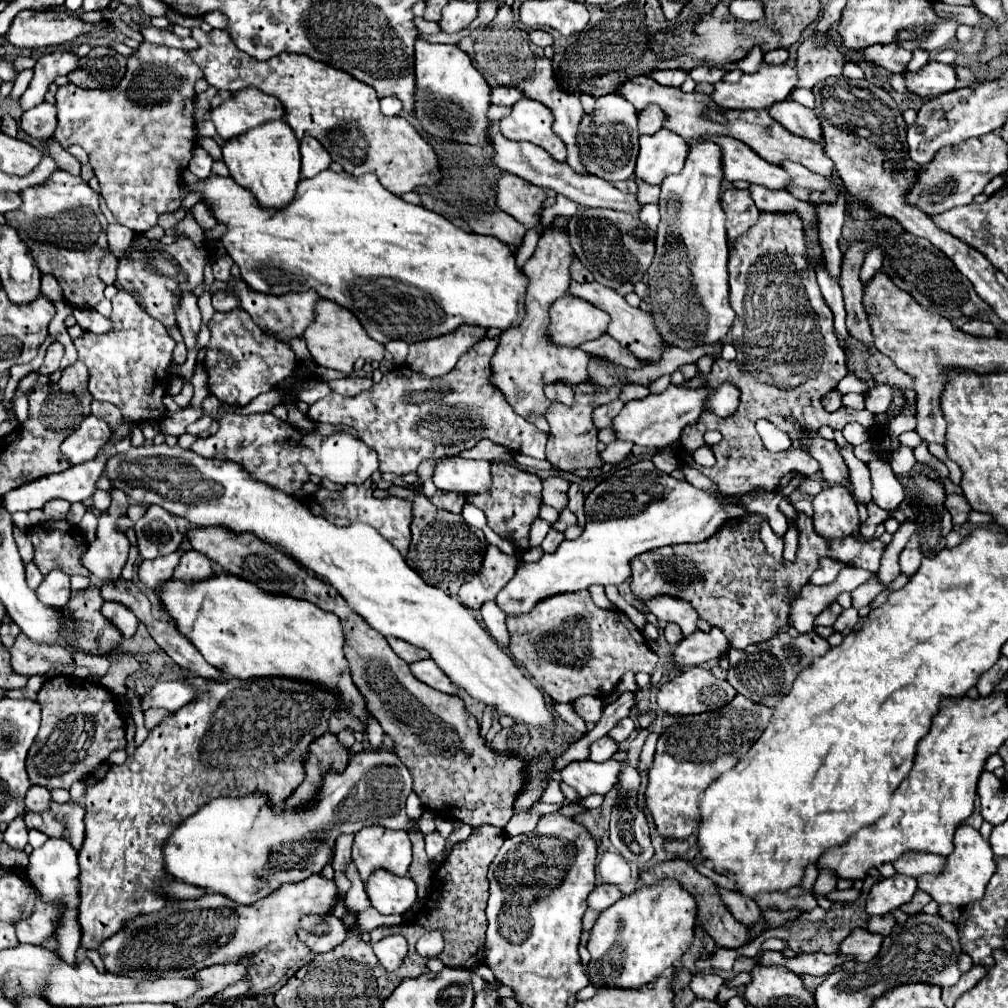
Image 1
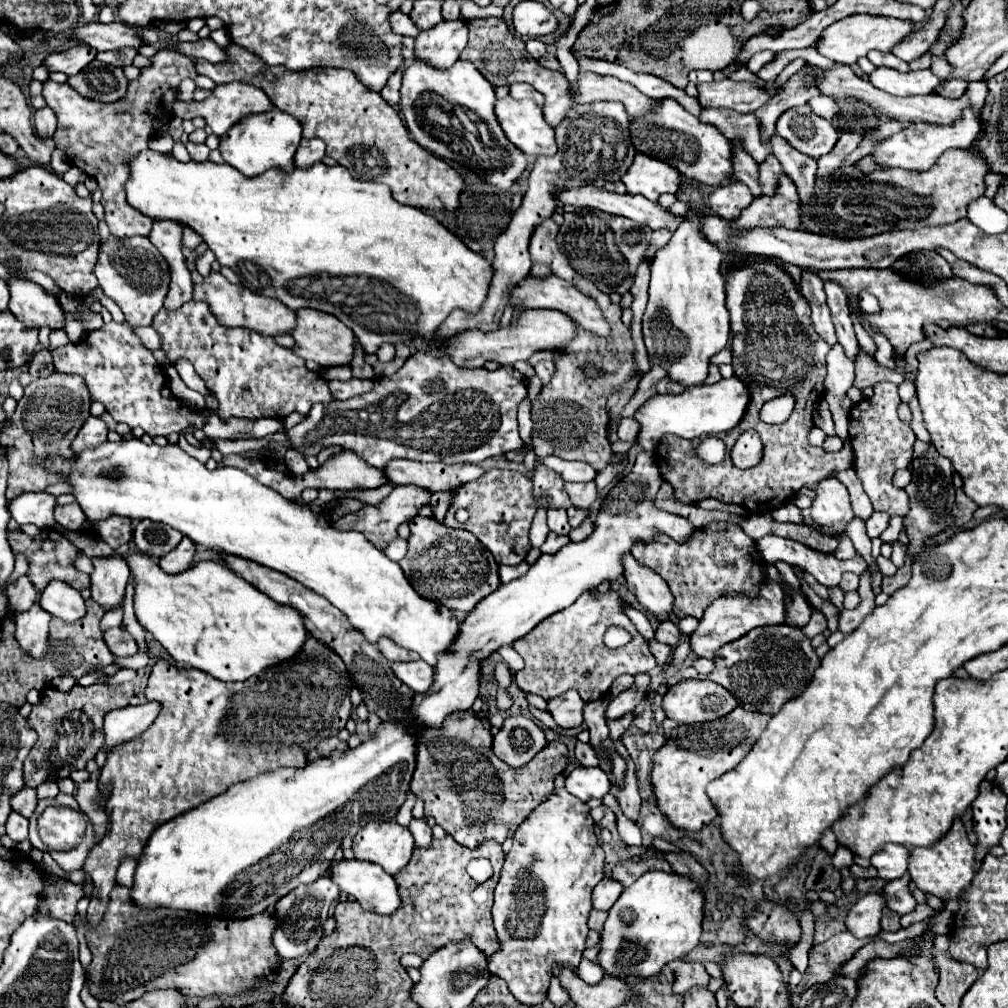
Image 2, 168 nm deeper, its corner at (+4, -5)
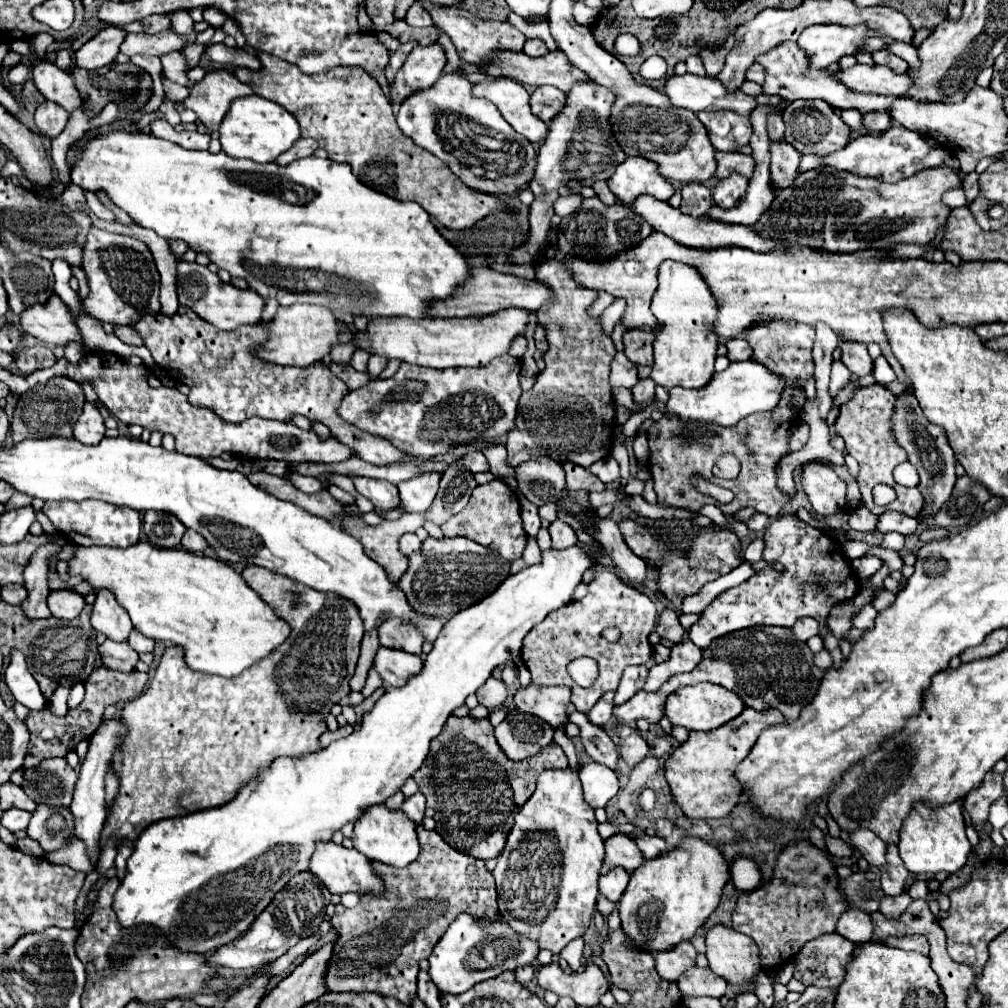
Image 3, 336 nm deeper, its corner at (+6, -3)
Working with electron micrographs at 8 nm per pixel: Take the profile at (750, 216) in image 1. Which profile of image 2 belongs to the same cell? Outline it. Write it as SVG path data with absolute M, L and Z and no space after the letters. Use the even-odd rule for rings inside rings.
M734 180L726 186L714 188L708 196L712 214L724 216L726 220L736 220L740 216L740 212L750 206L752 200L754 200L754 196L752 196L750 188L746 188L746 184L742 184L738 180Z

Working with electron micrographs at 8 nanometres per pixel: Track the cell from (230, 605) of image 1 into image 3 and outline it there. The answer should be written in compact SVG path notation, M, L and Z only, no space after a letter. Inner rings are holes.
M138 542L124 550L80 546L76 556L68 562L68 572L80 574L94 586L94 590L106 588L114 592L118 604L130 614L130 620L140 634L184 648L186 664L192 670L206 674L234 678L274 652L290 634L290 626L266 602L262 602L232 566L208 556L198 556L186 550L164 550L148 542Z

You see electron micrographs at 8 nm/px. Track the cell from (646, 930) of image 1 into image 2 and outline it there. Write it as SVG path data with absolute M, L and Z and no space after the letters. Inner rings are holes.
M650 870L642 874L634 884L630 884L616 904L608 912L608 920L602 930L602 942L600 942L600 956L598 964L604 968L610 976L654 976L662 970L664 964L672 960L684 958L692 948L698 946L700 934L702 934L702 918L704 918L704 892L698 888L698 884L682 874L676 872L662 872L662 870Z

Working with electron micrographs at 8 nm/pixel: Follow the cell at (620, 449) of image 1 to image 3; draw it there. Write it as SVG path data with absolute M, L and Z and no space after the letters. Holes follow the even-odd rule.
M648 378L648 380L640 380L634 388L632 388L632 400L634 404L638 404L638 408L644 408L646 402L654 396L654 380Z

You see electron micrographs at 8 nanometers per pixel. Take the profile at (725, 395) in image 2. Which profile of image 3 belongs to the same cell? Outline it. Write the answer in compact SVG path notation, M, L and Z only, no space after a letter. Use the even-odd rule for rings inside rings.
M732 362L724 372L718 372L712 376L712 380L704 388L672 388L670 400L666 402L666 414L676 416L684 426L690 422L702 422L702 424L718 424L718 426L736 426L742 418L754 414L754 412L766 412L772 410L780 394L784 390L784 378L772 374L764 366L756 362Z

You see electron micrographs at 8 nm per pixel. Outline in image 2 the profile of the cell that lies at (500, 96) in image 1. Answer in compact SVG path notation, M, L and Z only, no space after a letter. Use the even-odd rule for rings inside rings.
M514 82L514 84L510 86L510 96L516 98L516 100L530 98L530 100L534 100L538 106L544 104L544 96L542 96L538 90L534 90L530 84L522 84L522 82Z

